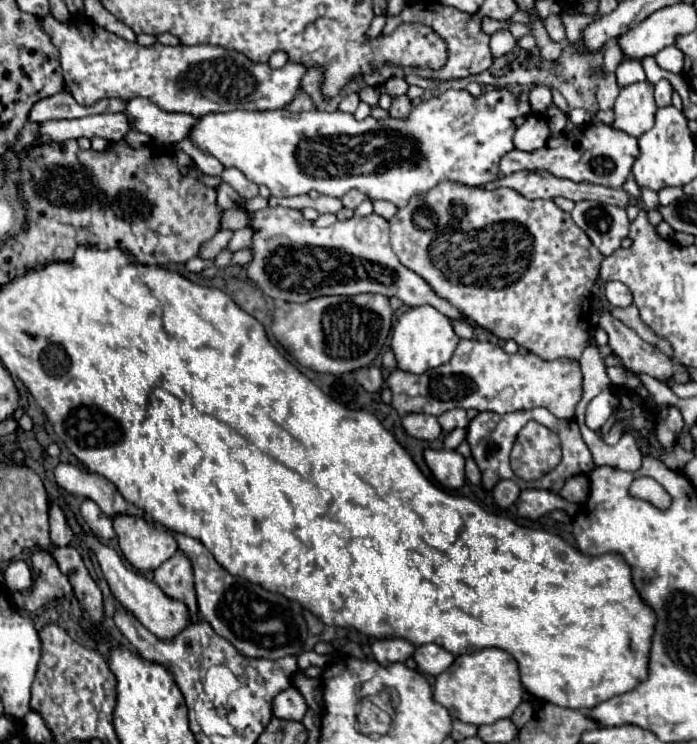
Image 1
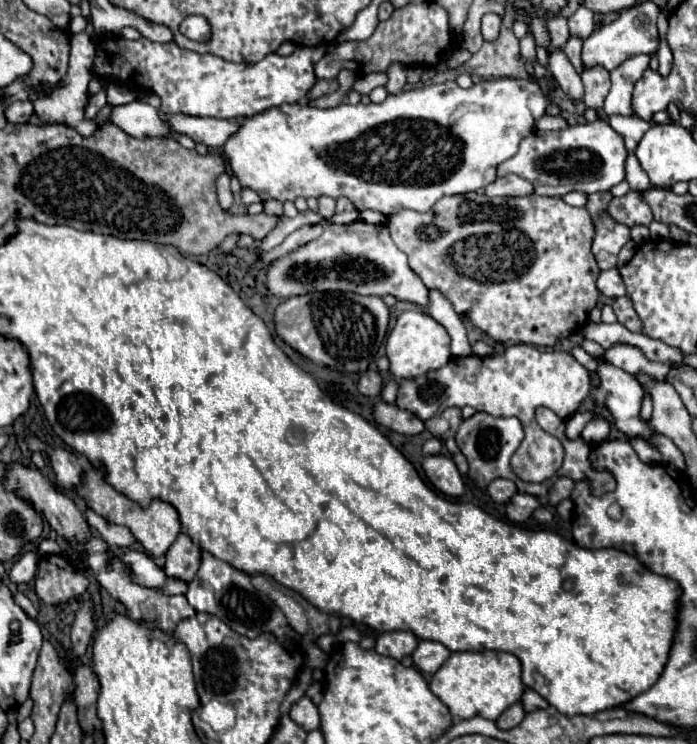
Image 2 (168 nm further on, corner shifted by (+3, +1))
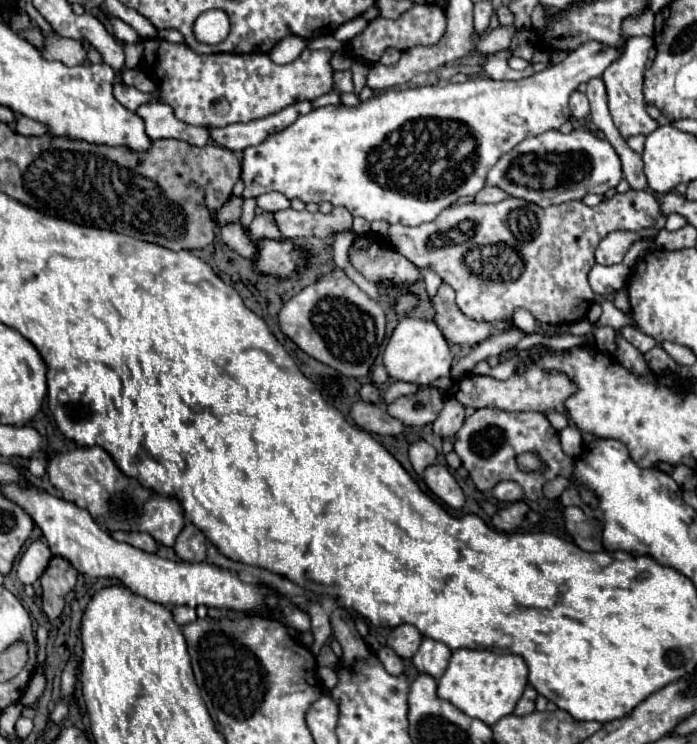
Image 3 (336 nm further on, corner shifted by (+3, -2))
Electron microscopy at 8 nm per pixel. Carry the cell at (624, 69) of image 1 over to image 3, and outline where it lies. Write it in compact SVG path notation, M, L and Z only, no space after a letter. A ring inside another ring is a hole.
M631 38L625 46L623 56L617 62L613 62L601 76L607 88L609 110L611 110L613 122L623 134L623 138L629 138L635 134L651 134L659 126L653 118L649 118L645 110L645 102L643 102L643 72L645 72L647 52L651 46L653 46L651 38Z

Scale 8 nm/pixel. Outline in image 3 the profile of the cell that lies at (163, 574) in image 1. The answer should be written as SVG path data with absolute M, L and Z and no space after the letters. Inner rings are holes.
M191 522L185 524L181 534L177 536L175 542L175 554L183 562L203 562L207 558L207 546L205 546L205 536L201 530L197 530Z

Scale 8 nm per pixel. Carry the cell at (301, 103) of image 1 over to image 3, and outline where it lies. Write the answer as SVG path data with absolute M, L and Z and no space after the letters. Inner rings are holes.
M349 70L333 74L333 90L339 92L339 94L353 92L353 88L351 88L351 72Z

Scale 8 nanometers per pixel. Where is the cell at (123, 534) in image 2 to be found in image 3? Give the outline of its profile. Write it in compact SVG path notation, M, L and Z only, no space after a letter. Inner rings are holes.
M113 532L111 536L115 540L127 542L131 546L135 546L135 548L145 550L145 552L155 552L157 550L157 542L149 534L143 534L143 532Z

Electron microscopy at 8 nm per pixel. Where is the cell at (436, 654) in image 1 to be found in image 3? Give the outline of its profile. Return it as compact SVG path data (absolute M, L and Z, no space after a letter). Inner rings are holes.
M425 638L417 650L417 654L413 656L412 663L421 672L421 674L429 674L433 678L441 678L441 674L445 672L447 664L451 658L451 648L445 646L443 642Z

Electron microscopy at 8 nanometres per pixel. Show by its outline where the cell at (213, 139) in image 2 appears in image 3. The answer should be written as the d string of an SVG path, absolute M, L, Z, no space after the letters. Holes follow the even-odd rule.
M309 100L295 102L293 106L287 106L279 114L273 114L271 118L259 118L259 120L247 122L247 124L229 124L223 128L209 128L209 138L211 138L211 142L215 142L227 150L241 152L247 146L255 146L255 144L263 142L269 134L295 122L295 118L299 114L307 114L311 110L313 110L313 102L309 102Z

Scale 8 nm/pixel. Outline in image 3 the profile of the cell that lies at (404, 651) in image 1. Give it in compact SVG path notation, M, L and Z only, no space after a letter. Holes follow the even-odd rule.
M401 624L389 634L387 646L393 648L395 654L401 656L401 658L413 658L413 654L419 648L421 640L423 640L423 636L419 634L419 630L415 626Z

